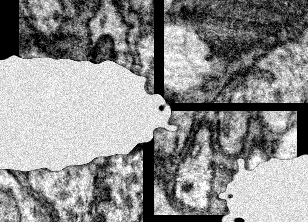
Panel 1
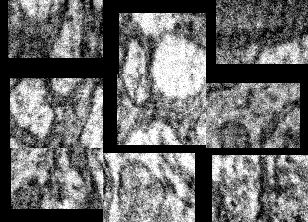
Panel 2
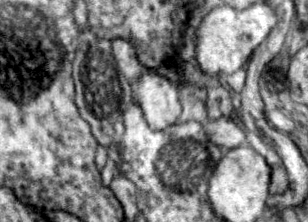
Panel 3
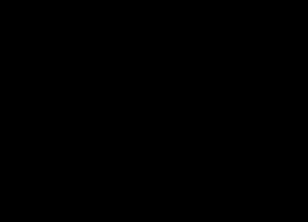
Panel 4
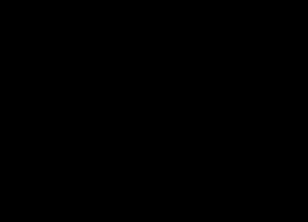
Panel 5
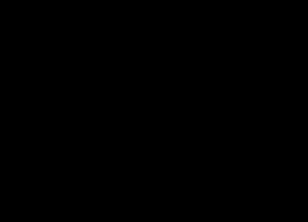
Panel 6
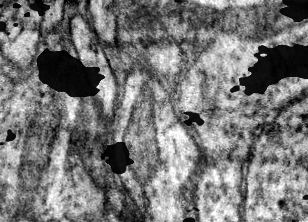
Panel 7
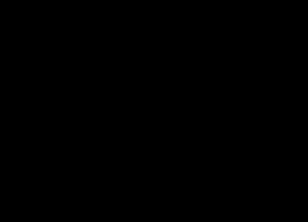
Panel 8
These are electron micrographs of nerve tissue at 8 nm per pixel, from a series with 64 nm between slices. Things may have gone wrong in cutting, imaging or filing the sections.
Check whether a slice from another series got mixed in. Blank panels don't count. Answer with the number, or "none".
3

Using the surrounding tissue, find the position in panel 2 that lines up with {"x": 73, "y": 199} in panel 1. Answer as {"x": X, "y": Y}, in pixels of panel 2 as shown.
{"x": 243, "y": 187}

